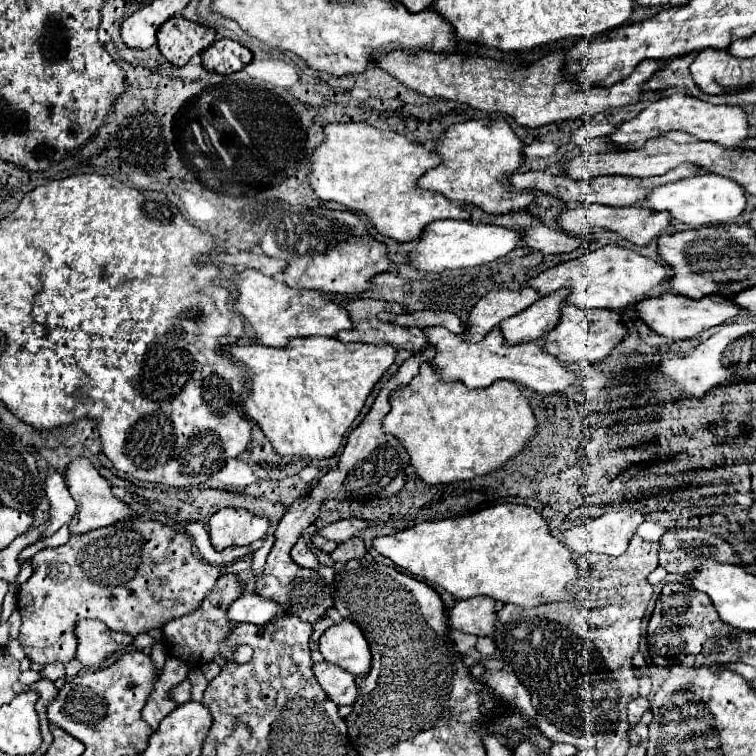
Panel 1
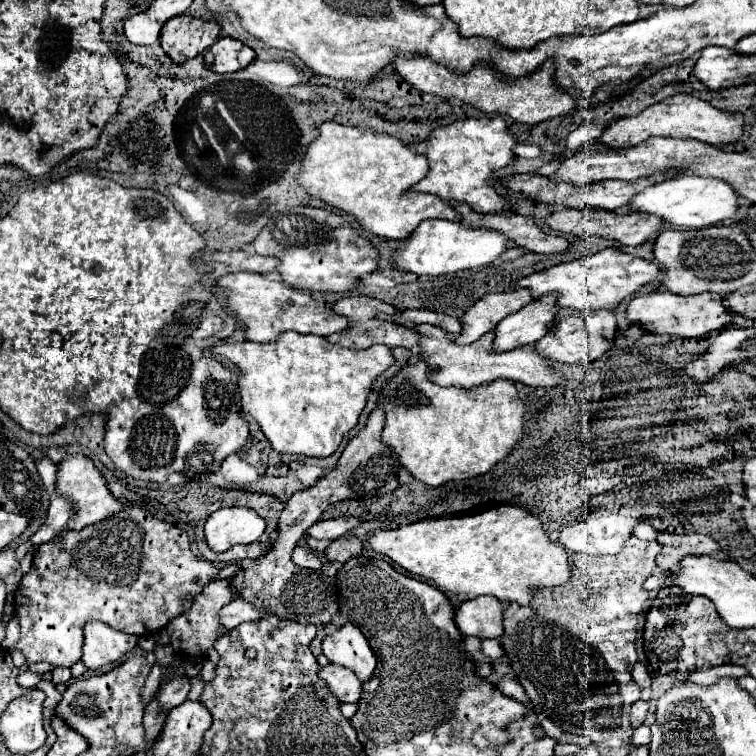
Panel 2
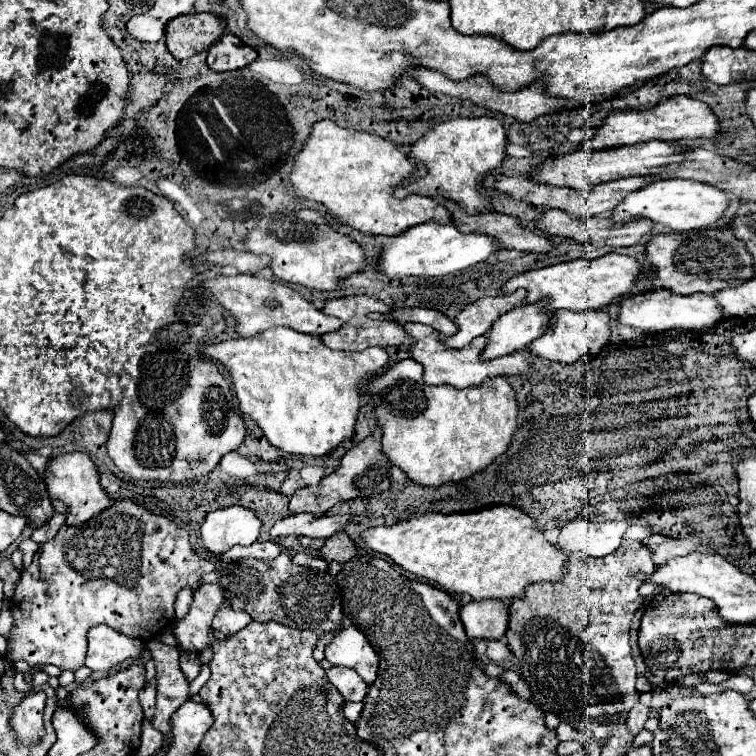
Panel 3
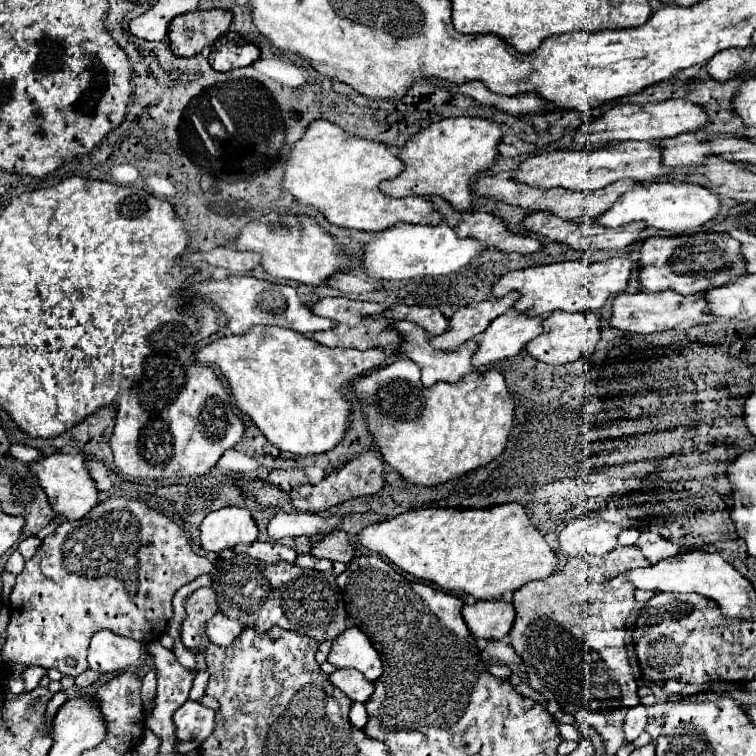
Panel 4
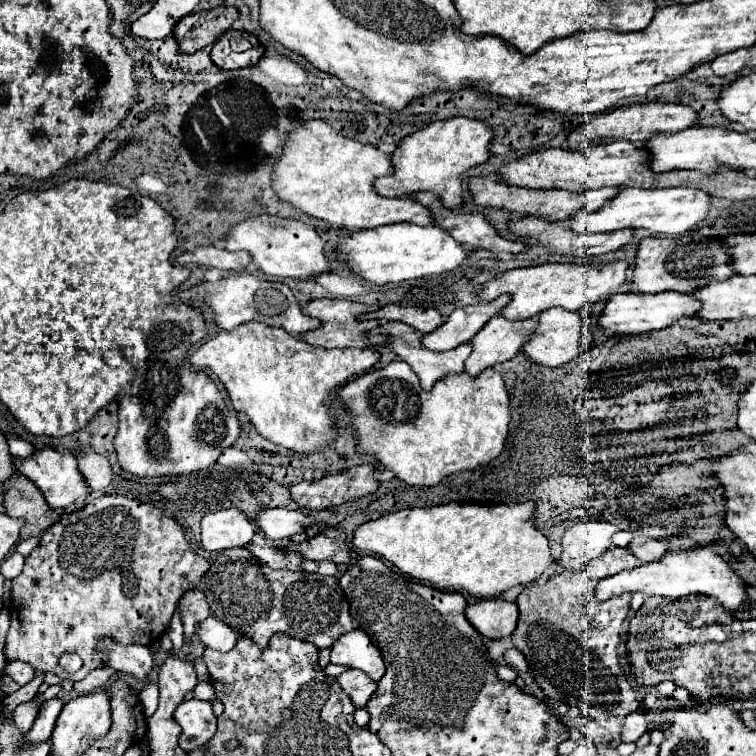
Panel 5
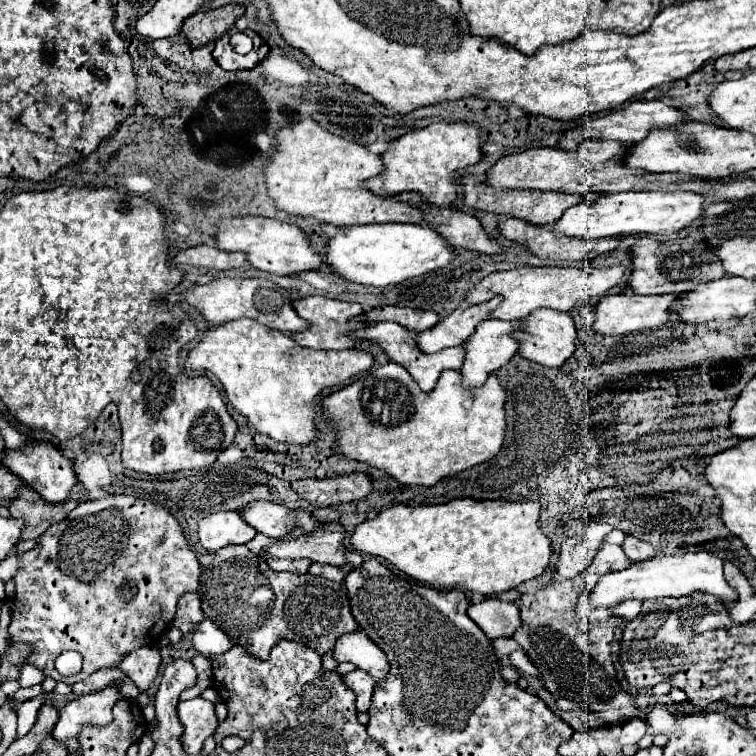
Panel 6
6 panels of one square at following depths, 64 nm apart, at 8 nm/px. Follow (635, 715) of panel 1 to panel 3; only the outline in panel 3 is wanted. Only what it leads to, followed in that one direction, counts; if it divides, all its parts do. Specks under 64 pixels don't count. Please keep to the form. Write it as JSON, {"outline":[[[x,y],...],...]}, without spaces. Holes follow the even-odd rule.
{"outline":[[[636,704],[630,712],[628,712],[628,730],[632,732],[632,736],[636,736],[642,728],[644,722],[648,720],[648,706],[644,704]]]}

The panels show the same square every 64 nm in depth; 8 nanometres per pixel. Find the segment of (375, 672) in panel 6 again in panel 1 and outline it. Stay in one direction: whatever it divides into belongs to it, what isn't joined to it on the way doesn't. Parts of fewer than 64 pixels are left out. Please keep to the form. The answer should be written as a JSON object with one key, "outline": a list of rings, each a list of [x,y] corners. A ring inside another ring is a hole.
{"outline":[[[350,620],[334,624],[320,638],[322,656],[348,670],[354,676],[366,676],[368,668],[372,668],[372,654],[368,642],[358,626]]]}

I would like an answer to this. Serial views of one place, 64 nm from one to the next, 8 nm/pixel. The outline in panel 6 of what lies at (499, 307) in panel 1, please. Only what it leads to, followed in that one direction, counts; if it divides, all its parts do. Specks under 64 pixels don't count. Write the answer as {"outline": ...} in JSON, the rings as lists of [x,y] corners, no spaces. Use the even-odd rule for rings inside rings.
{"outline":[[[500,296],[476,304],[476,306],[462,306],[456,308],[448,318],[440,320],[436,326],[428,328],[428,332],[420,332],[416,334],[416,346],[422,352],[434,354],[440,352],[444,348],[452,348],[452,346],[462,346],[472,332],[476,330],[476,326],[486,320],[490,316],[490,312],[500,304]]]}

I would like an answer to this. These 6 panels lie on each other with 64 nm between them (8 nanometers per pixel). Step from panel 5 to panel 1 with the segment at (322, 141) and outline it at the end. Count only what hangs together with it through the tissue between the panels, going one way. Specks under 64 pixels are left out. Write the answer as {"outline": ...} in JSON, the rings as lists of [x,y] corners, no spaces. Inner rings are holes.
{"outline":[[[326,124],[324,142],[314,148],[308,184],[322,200],[342,204],[346,210],[366,216],[378,234],[396,242],[416,242],[426,224],[440,218],[468,220],[468,212],[448,198],[418,188],[418,178],[440,164],[440,156],[406,140],[402,134],[378,130],[368,124]]]}

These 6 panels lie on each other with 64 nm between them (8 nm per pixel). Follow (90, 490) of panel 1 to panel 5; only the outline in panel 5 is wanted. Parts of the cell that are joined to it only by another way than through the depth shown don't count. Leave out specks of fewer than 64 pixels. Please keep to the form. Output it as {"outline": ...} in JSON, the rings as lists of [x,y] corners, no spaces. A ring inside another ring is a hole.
{"outline":[[[42,448],[42,450],[36,450],[30,456],[30,460],[14,460],[14,466],[22,476],[26,476],[28,480],[32,480],[36,484],[36,488],[44,494],[46,502],[52,508],[68,508],[70,504],[74,504],[74,508],[80,510],[84,506],[86,496],[88,496],[88,486],[78,470],[76,456],[62,454],[62,452],[56,452],[52,448]]]}

